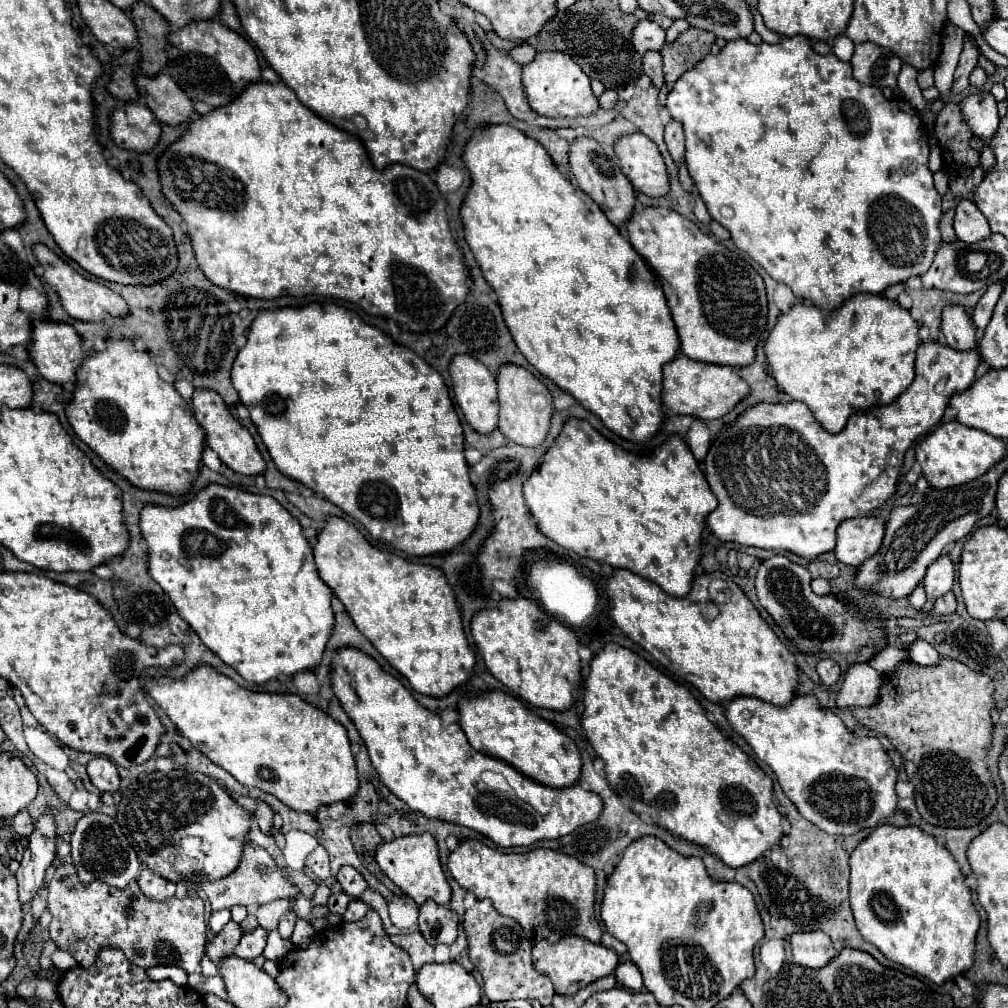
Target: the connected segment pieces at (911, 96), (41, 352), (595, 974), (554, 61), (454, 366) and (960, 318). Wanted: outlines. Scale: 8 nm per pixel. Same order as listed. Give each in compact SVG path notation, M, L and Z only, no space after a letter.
M903 63L903 67L901 67L901 73L899 73L899 87L901 87L905 99L907 99L919 113L931 111L933 115L939 115L939 111L941 111L944 106L941 100L929 103L929 101L923 99L921 89L919 89L919 85L917 85L917 71L915 71L911 65L907 65L907 63Z
M35 321L33 323L33 343L31 343L31 361L39 369L39 373L57 385L75 383L77 381L77 369L81 367L85 359L85 351L81 347L81 337L77 331L67 323L55 323L55 321Z
M575 935L565 937L553 945L549 941L535 943L531 959L533 959L533 967L551 979L553 989L559 995L575 995L581 987L587 987L593 981L611 975L615 971L615 967L619 965L619 955L613 949L607 949L599 943L591 943L591 941L587 941L583 937L575 937Z
M539 51L531 63L523 65L523 85L527 89L529 107L543 117L591 117L599 109L589 77L567 53Z
M459 355L455 357L455 361L451 361L451 379L453 379L453 391L457 397L457 403L467 419L467 423L477 431L477 433L491 433L493 429L497 429L497 421L499 421L499 401L497 401L497 381L495 375L489 373L489 369L485 365L479 365L479 361L475 361L475 357L467 357L467 355Z
M951 305L943 309L943 321L941 331L945 335L945 341L955 351L969 351L977 347L975 341L975 325L967 317L965 309L959 305Z

